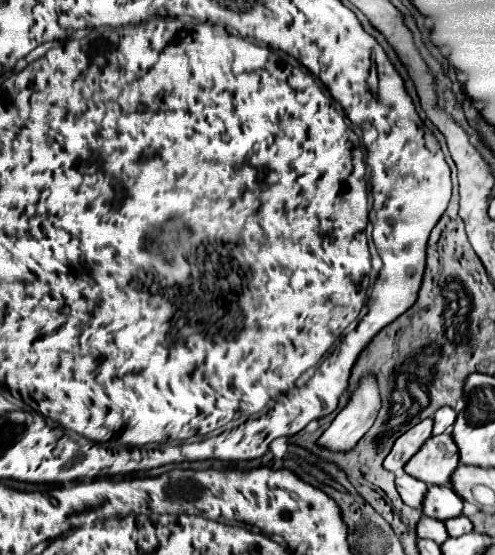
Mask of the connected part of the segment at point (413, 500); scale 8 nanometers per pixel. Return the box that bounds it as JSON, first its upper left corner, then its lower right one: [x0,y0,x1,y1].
[396,473,428,509]

